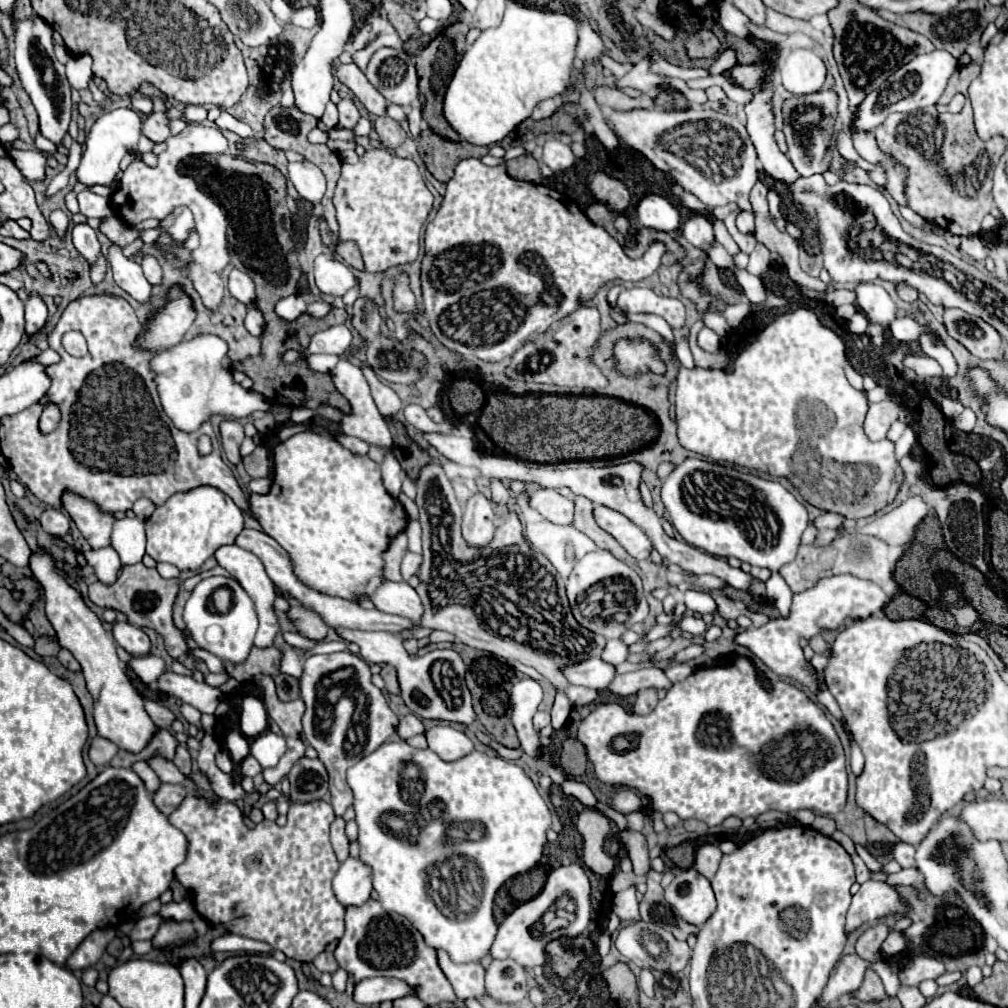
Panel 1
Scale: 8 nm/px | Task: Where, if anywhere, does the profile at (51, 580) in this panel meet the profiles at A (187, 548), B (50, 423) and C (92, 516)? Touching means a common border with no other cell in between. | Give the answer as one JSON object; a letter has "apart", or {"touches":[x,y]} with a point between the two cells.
{"A":"apart","B":"apart","C":"apart"}

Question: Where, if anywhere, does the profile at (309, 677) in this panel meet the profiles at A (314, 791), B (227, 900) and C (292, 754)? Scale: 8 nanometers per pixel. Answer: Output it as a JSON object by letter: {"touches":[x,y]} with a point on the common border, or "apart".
{"A":{"touches":[327,775]},"B":{"touches":[332,807]},"C":{"touches":[301,720]}}

